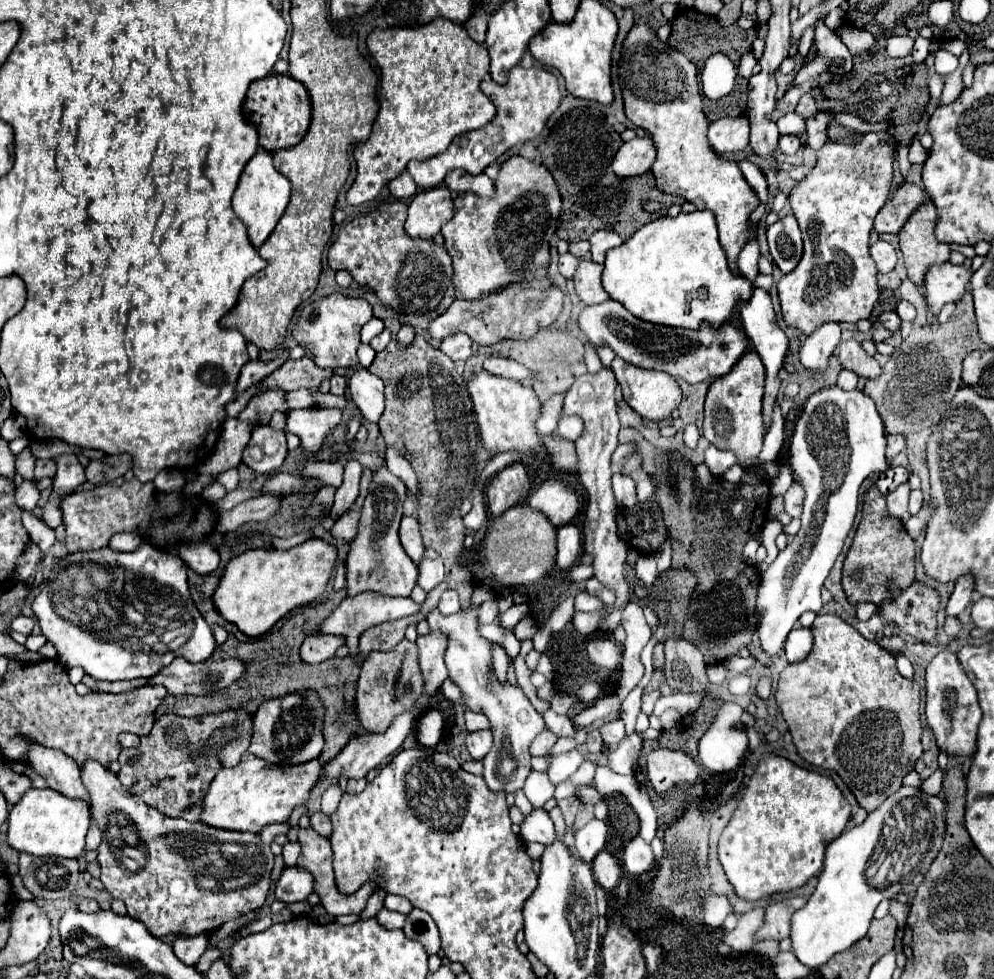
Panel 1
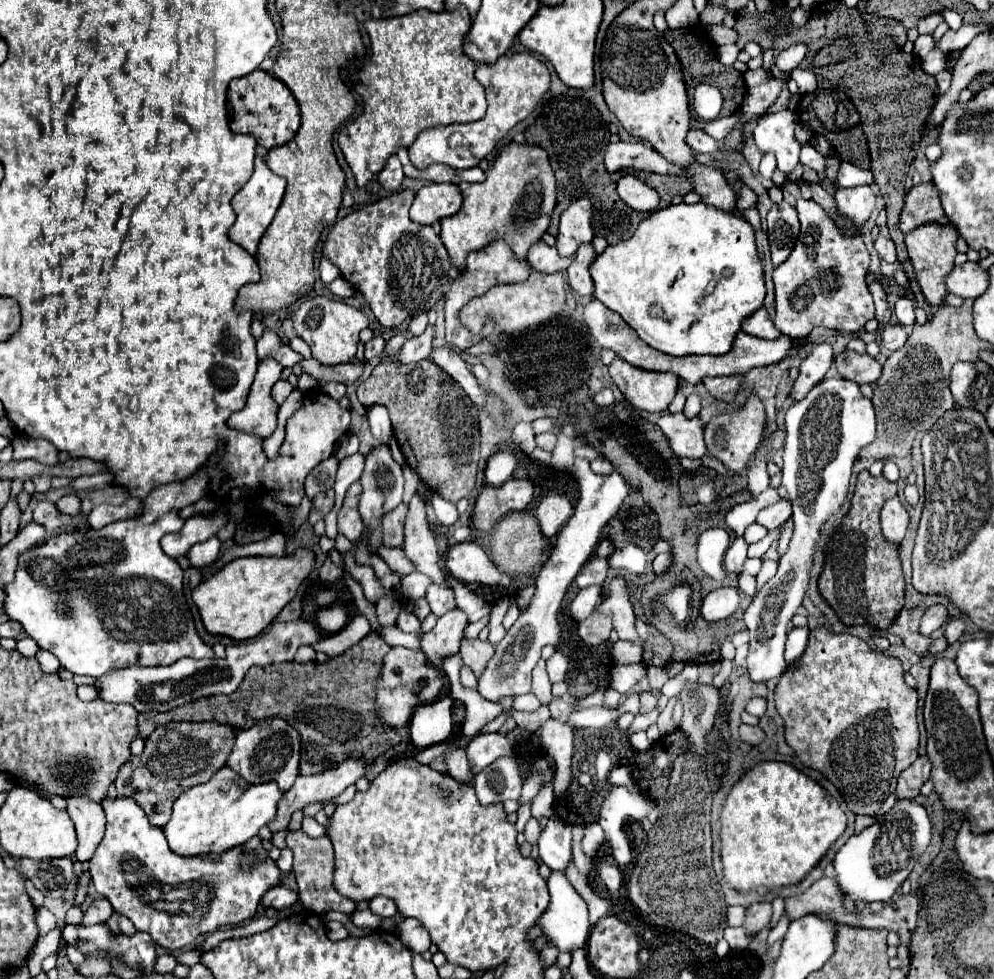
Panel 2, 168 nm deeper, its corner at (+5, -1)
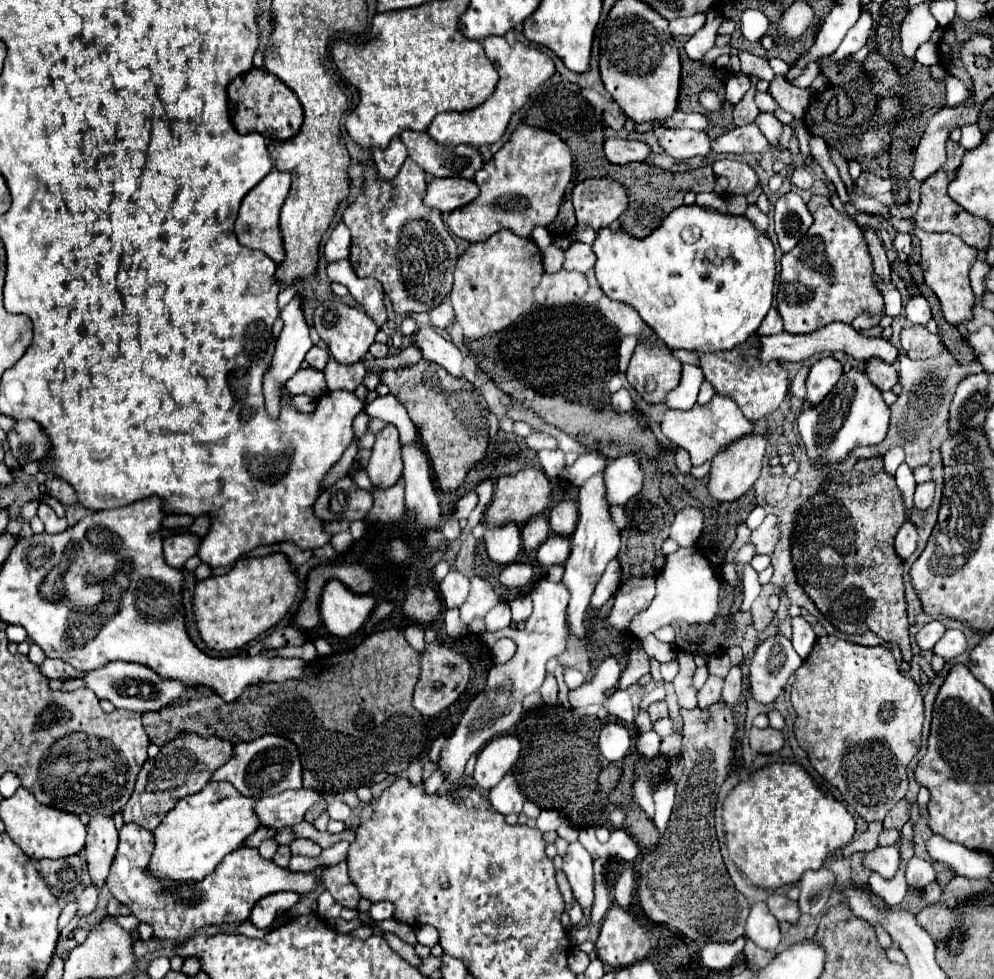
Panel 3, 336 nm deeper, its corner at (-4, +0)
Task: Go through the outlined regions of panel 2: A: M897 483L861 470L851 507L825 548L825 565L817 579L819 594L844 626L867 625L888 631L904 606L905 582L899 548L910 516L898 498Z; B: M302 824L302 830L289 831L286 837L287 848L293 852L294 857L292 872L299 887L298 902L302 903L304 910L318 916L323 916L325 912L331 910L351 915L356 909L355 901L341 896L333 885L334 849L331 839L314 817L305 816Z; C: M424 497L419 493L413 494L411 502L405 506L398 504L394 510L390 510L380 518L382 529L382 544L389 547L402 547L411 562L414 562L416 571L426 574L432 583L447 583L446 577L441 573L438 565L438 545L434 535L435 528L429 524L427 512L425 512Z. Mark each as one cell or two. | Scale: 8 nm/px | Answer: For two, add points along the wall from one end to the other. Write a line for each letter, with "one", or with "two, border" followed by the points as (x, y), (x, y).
A: two, border (897, 496), (891, 497), (883, 505), (879, 515), (882, 534), (897, 546)
B: two, border (301, 831), (304, 831), (310, 837), (325, 835)
C: two, border (406, 506), (402, 525), (404, 536), (402, 546)

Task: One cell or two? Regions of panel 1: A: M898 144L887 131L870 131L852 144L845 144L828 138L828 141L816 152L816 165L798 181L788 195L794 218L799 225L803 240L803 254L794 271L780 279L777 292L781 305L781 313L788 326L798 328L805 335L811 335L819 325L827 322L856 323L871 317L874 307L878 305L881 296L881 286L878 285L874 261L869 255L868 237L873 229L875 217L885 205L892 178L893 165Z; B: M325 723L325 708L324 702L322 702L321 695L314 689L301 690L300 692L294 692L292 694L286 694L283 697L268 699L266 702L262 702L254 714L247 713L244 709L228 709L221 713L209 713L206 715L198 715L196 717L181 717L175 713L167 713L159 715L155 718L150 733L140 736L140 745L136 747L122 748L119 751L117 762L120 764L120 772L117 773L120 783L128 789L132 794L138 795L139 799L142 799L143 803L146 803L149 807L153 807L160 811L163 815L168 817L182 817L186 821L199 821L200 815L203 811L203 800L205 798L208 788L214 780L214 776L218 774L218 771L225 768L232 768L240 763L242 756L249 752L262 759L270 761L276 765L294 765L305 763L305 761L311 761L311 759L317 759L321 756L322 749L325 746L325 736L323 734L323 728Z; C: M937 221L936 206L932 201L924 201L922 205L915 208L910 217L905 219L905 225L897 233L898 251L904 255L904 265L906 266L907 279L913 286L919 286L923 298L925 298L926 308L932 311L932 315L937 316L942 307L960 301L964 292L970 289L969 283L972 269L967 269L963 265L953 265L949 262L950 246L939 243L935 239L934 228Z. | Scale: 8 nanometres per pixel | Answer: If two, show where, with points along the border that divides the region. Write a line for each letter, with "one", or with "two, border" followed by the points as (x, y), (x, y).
A: one
B: two, border (253, 714), (251, 733), (248, 751)
C: two, border (948, 262), (933, 263), (922, 275), (921, 286)

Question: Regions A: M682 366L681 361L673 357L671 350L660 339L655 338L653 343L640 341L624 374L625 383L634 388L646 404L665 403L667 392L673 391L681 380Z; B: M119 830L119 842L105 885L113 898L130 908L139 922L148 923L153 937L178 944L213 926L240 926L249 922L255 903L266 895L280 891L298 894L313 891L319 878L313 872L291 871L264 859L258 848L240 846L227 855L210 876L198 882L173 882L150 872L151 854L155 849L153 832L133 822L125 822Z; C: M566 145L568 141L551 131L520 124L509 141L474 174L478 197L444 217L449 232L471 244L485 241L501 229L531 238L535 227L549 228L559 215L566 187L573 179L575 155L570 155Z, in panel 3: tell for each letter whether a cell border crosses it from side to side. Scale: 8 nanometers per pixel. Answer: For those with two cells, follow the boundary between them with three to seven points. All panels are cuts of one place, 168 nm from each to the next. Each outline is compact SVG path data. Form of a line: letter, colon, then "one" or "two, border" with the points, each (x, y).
A: one
B: one
C: one

